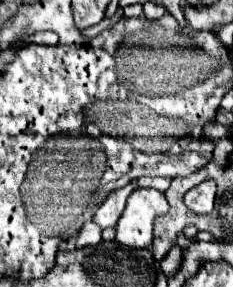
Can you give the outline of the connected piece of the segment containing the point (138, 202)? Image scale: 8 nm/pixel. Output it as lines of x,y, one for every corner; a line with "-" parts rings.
134,189
116,225
116,241
130,249
150,247
154,237
154,219
166,211
168,201
164,193
156,189

